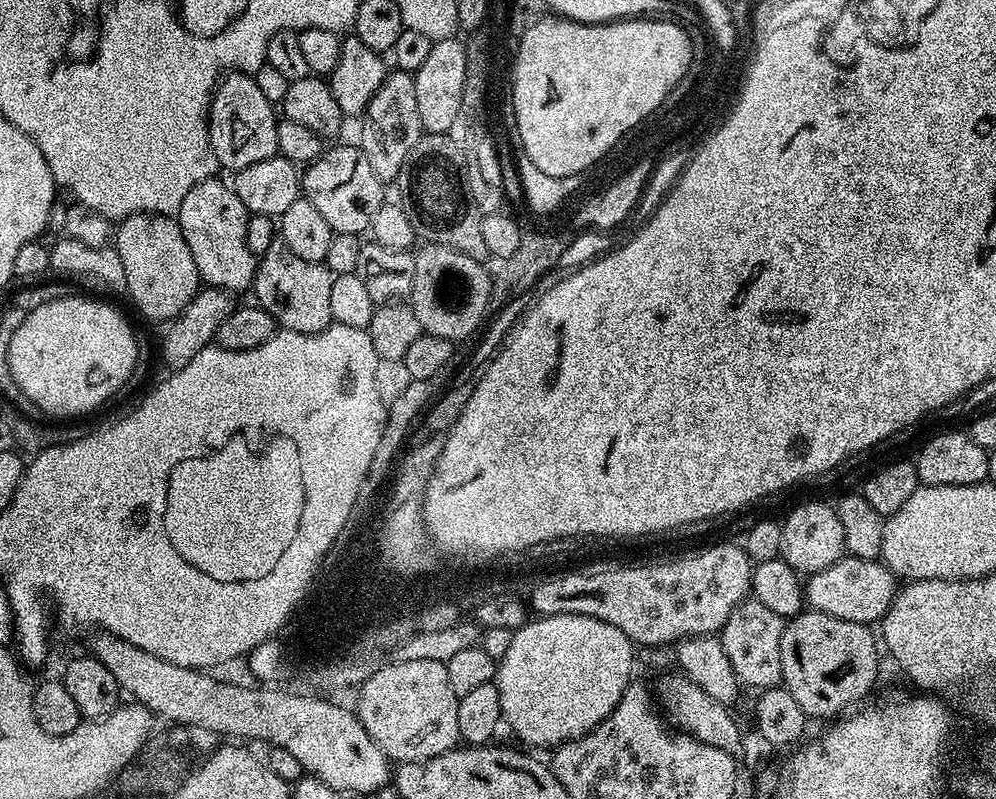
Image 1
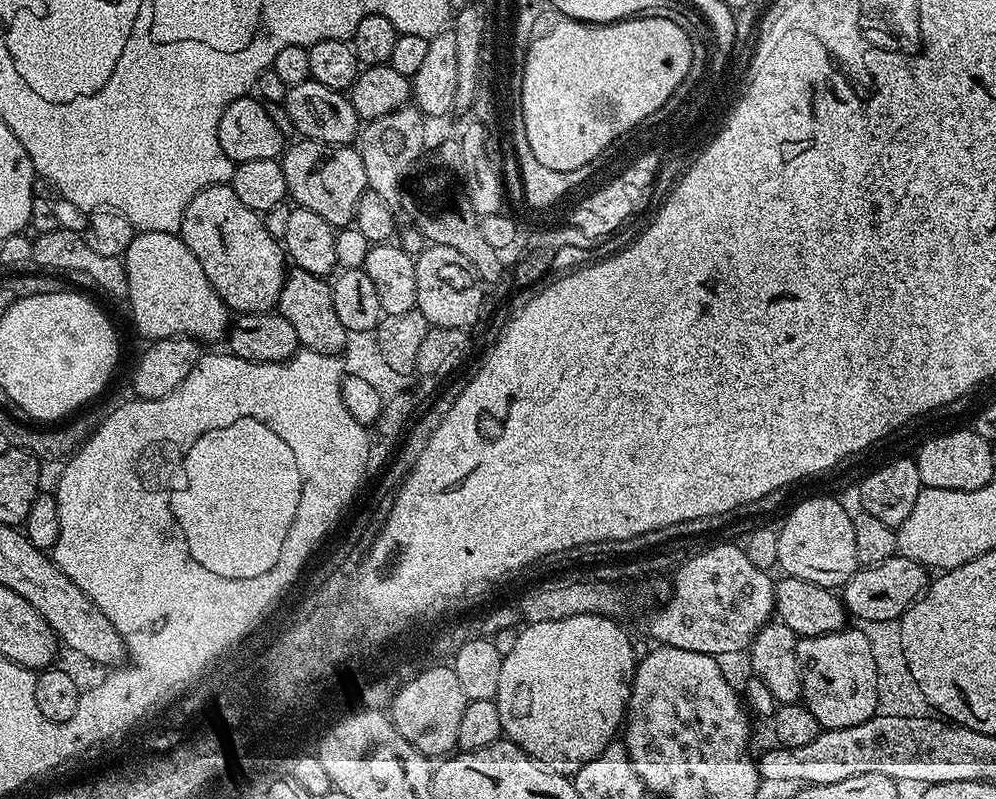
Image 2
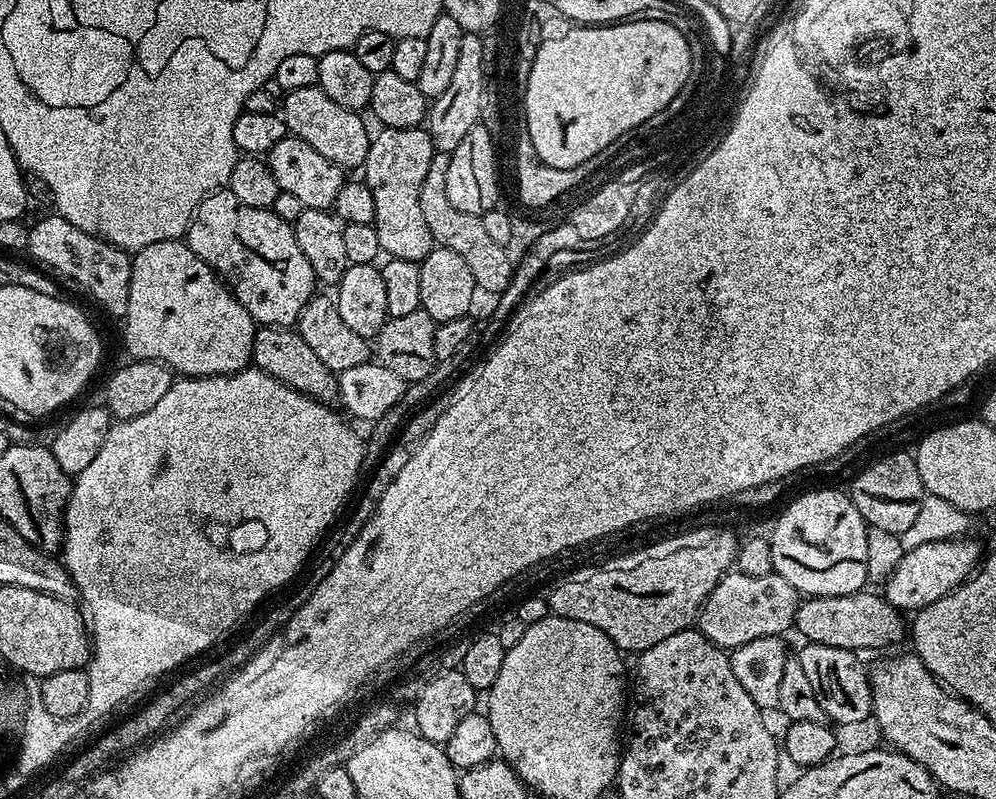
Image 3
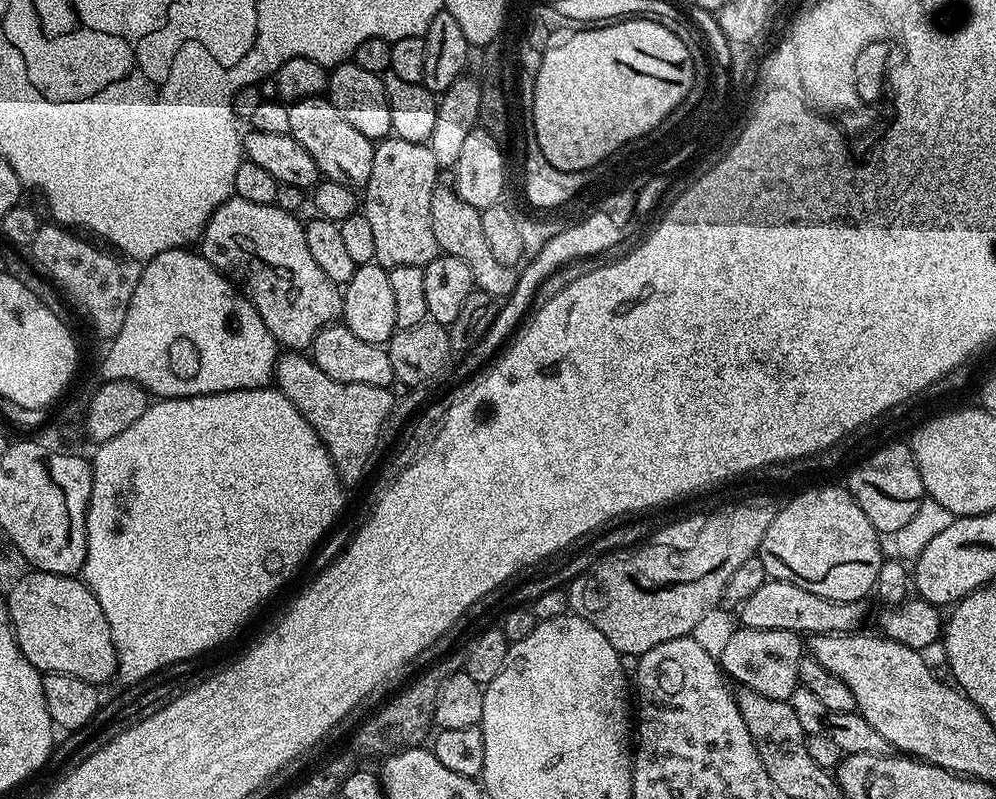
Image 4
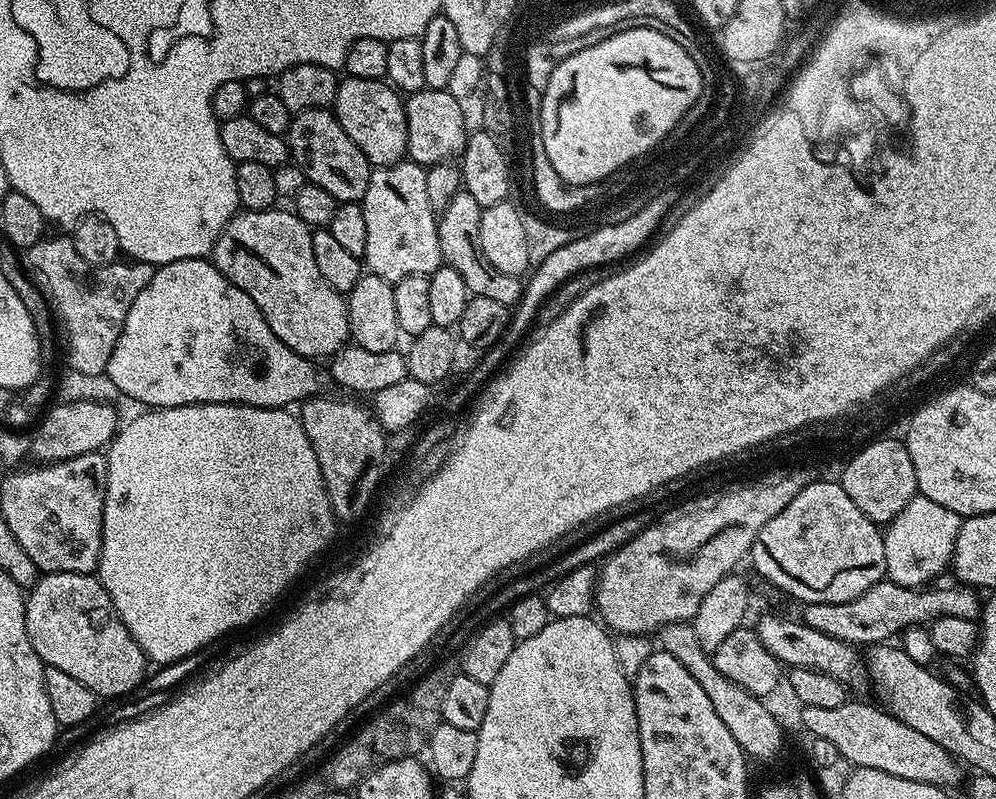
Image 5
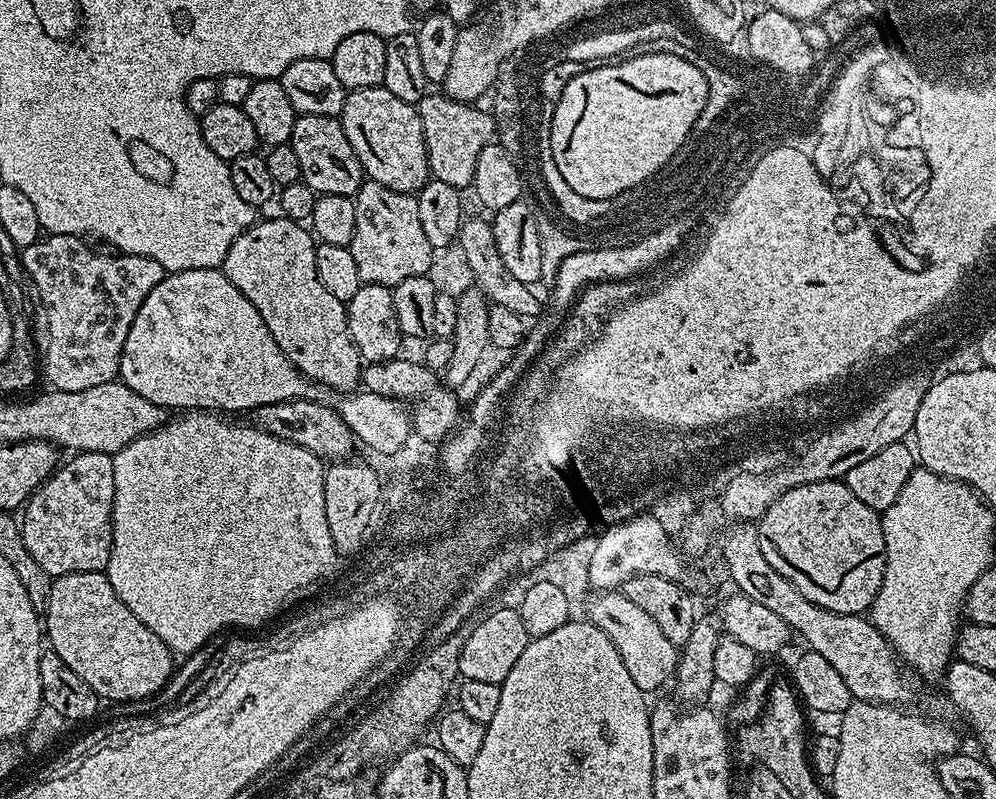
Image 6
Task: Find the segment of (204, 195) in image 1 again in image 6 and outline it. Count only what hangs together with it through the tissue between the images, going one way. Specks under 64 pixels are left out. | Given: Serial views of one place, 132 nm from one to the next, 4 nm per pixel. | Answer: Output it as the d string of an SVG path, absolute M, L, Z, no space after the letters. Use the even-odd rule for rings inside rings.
M257 219L243 234L234 238L234 246L230 246L222 265L223 274L242 290L242 294L246 294L246 298L250 298L250 306L262 314L262 322L266 322L266 330L274 334L274 342L278 342L282 354L290 358L301 374L315 383L330 386L336 392L351 392L361 383L362 361L354 346L354 338L350 338L345 301L333 298L318 279L318 269L314 266L317 241L311 231L303 223L279 219Z

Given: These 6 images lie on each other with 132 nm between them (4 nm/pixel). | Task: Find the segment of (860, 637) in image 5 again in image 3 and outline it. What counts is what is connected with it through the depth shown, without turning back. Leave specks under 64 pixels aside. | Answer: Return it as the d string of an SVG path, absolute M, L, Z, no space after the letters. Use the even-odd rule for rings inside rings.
M729 570L700 607L698 631L725 650L746 646L746 642L754 642L754 638L783 637L784 631L796 623L796 607L801 599L801 593L777 572L751 576Z

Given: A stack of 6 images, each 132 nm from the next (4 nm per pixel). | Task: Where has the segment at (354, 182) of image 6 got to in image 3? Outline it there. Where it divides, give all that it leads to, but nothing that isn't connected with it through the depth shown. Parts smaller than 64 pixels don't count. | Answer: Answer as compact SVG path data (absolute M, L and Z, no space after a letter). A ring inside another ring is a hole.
M316 84L284 93L278 104L278 115L291 135L302 138L302 142L318 150L318 154L330 158L330 162L334 162L340 168L359 169L366 162L372 136L364 125L363 115L354 110L346 110L346 106L338 106L338 102L329 98Z

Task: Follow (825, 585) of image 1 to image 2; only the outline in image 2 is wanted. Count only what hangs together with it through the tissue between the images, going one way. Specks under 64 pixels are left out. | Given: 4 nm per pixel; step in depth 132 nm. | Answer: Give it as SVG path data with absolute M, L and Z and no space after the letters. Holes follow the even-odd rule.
M899 554L886 558L878 566L861 567L851 578L842 585L844 607L849 613L857 616L860 622L869 620L885 621L899 620L906 609L918 597L924 595L924 589L930 583L929 569Z

